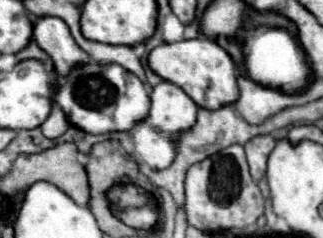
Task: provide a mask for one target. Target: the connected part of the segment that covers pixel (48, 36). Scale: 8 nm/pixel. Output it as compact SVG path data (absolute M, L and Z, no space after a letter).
M57 17L35 19L33 39L53 59L55 71L61 77L67 77L71 73L71 69L89 63L87 53L83 53L83 49L79 49L79 45L75 45L75 39L71 37L67 23Z

